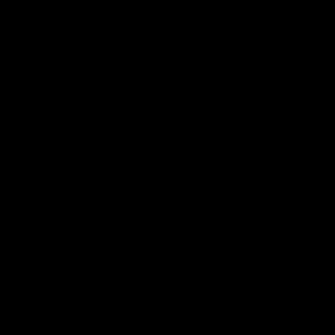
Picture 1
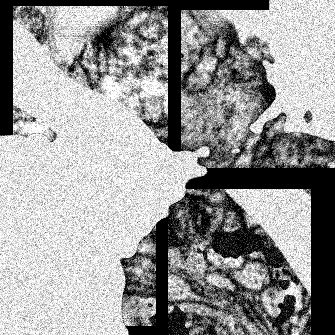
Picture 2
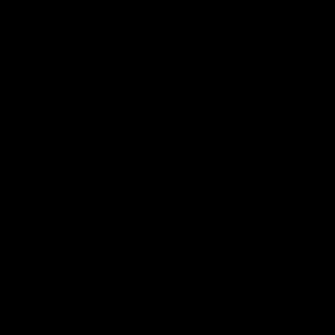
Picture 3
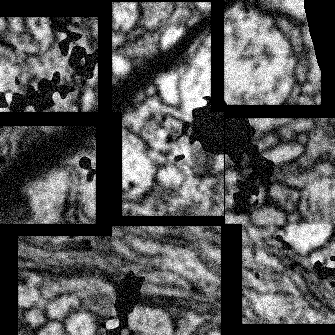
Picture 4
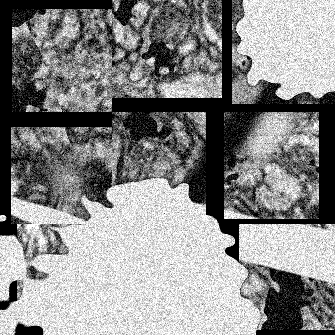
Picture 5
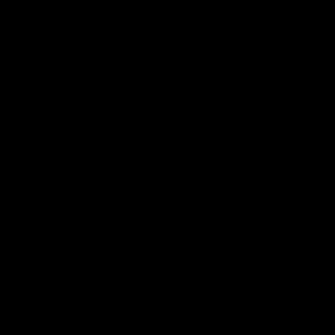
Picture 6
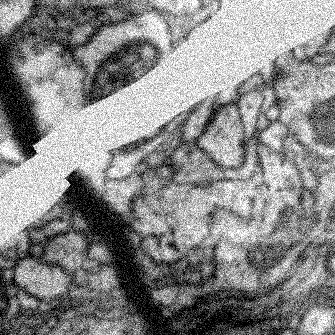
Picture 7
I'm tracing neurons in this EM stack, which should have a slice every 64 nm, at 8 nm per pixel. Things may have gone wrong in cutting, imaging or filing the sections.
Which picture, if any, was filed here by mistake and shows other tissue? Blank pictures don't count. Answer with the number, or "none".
none

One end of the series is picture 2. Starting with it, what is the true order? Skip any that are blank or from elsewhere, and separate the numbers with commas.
2, 5, 4, 7

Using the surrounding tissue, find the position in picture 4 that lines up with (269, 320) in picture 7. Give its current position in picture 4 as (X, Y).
(30, 274)

